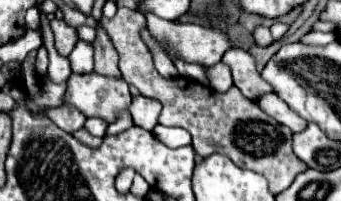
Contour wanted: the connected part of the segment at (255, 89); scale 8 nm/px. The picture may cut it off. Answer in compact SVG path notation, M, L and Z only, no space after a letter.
M230 47L224 57L222 63L226 63L228 67L232 67L232 77L234 77L234 85L244 93L244 97L250 97L254 101L254 93L268 93L272 91L270 85L266 85L266 81L262 81L260 73L256 71L256 63L252 59L252 55L244 49L238 47Z

